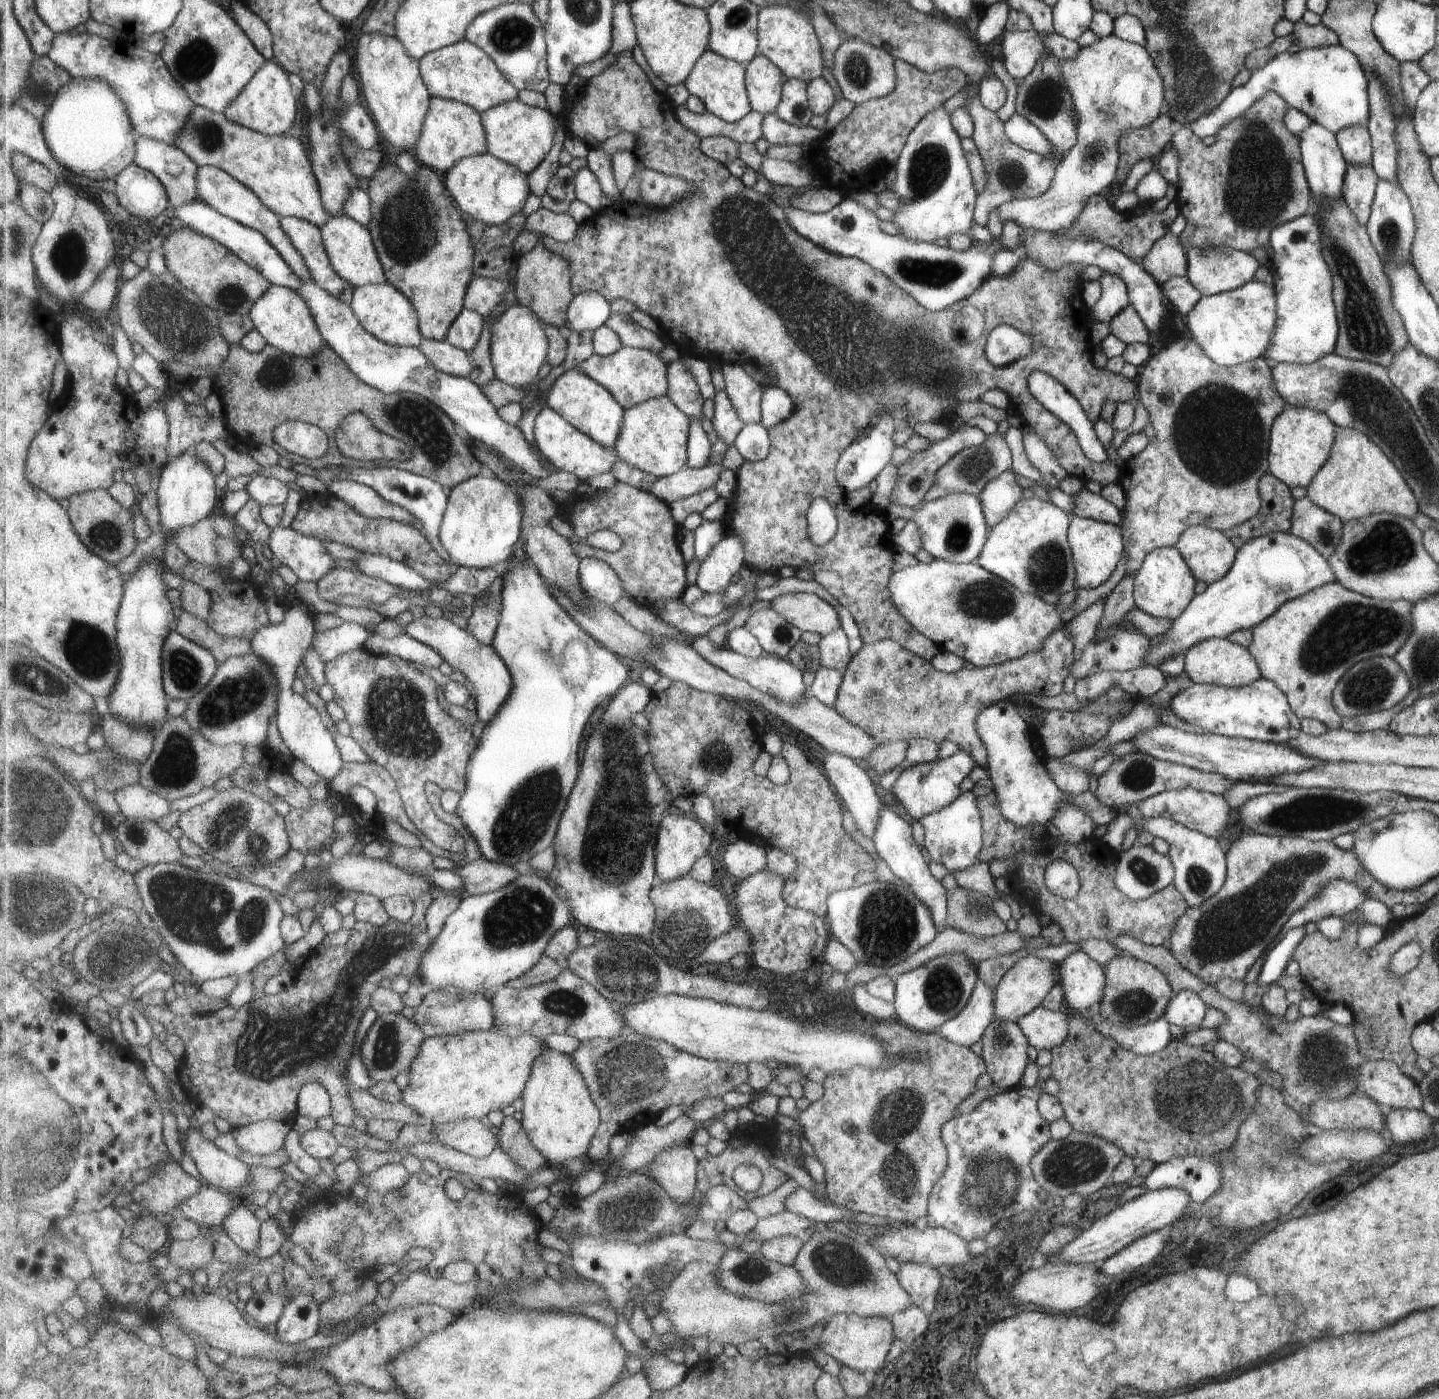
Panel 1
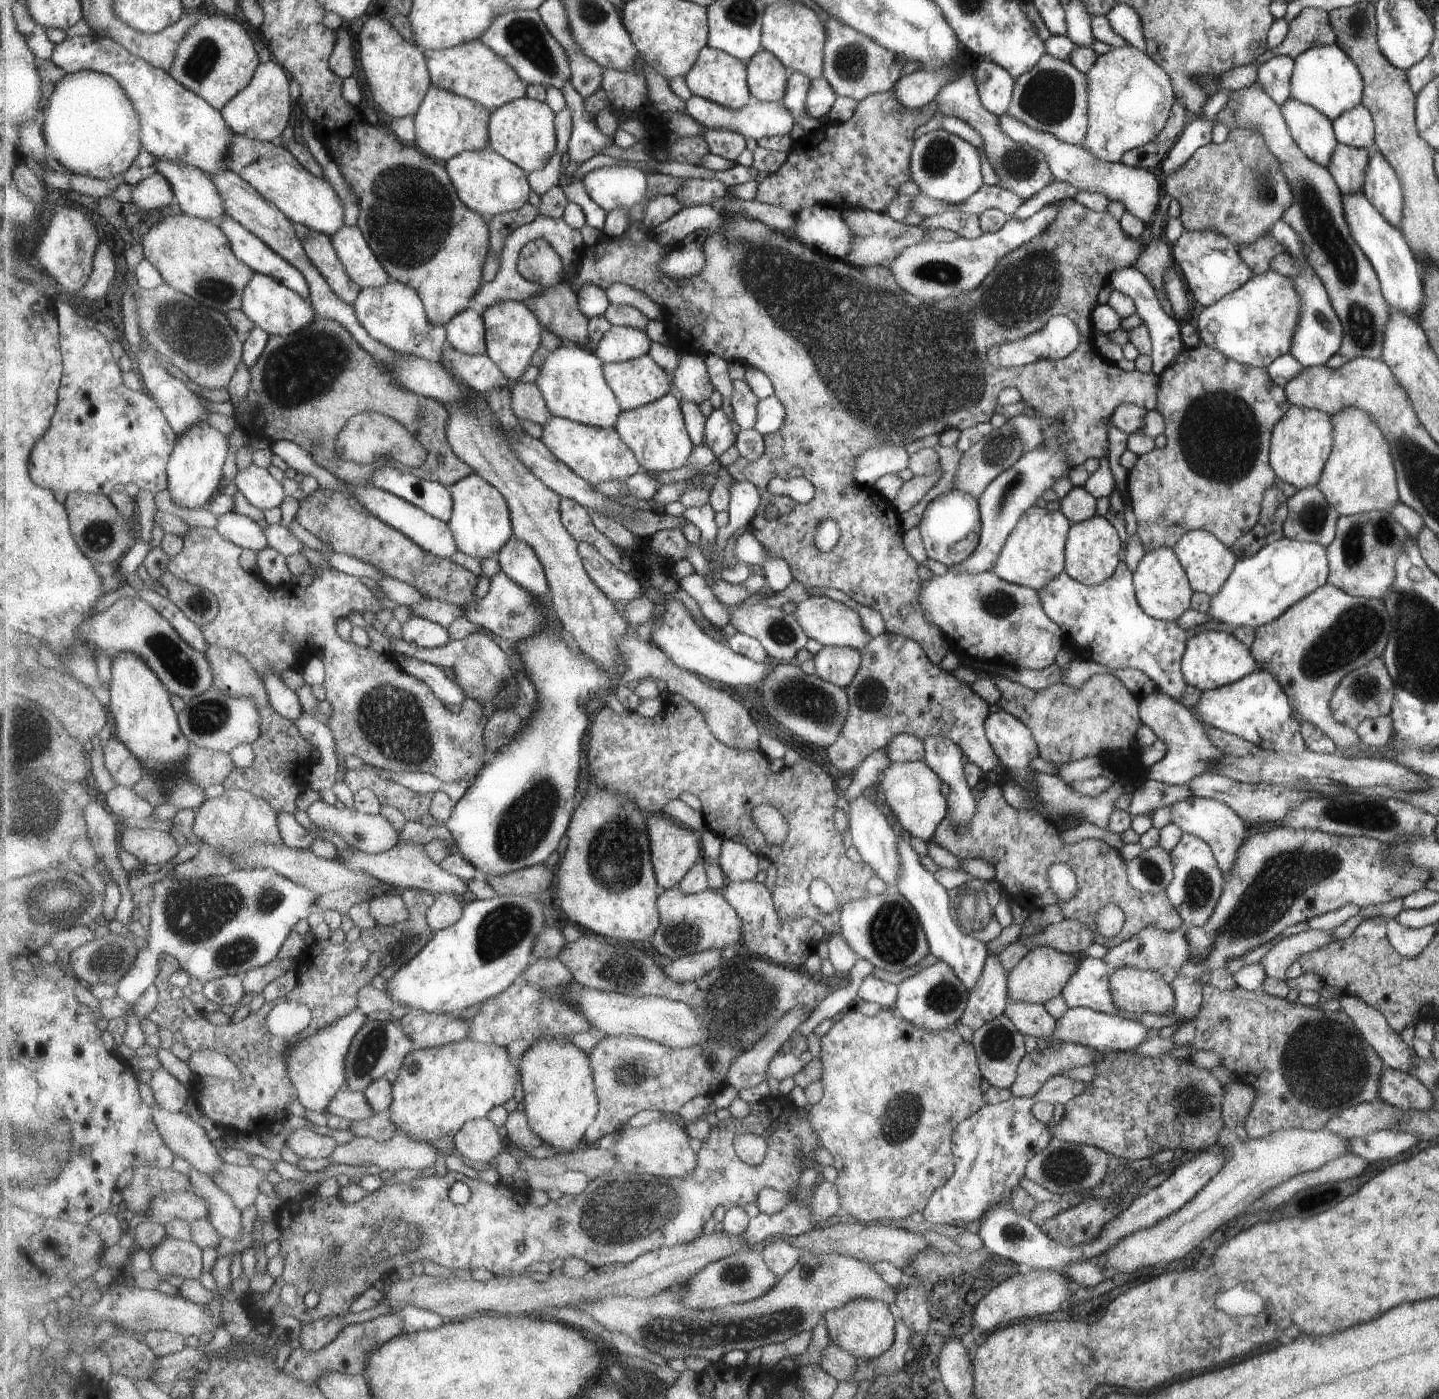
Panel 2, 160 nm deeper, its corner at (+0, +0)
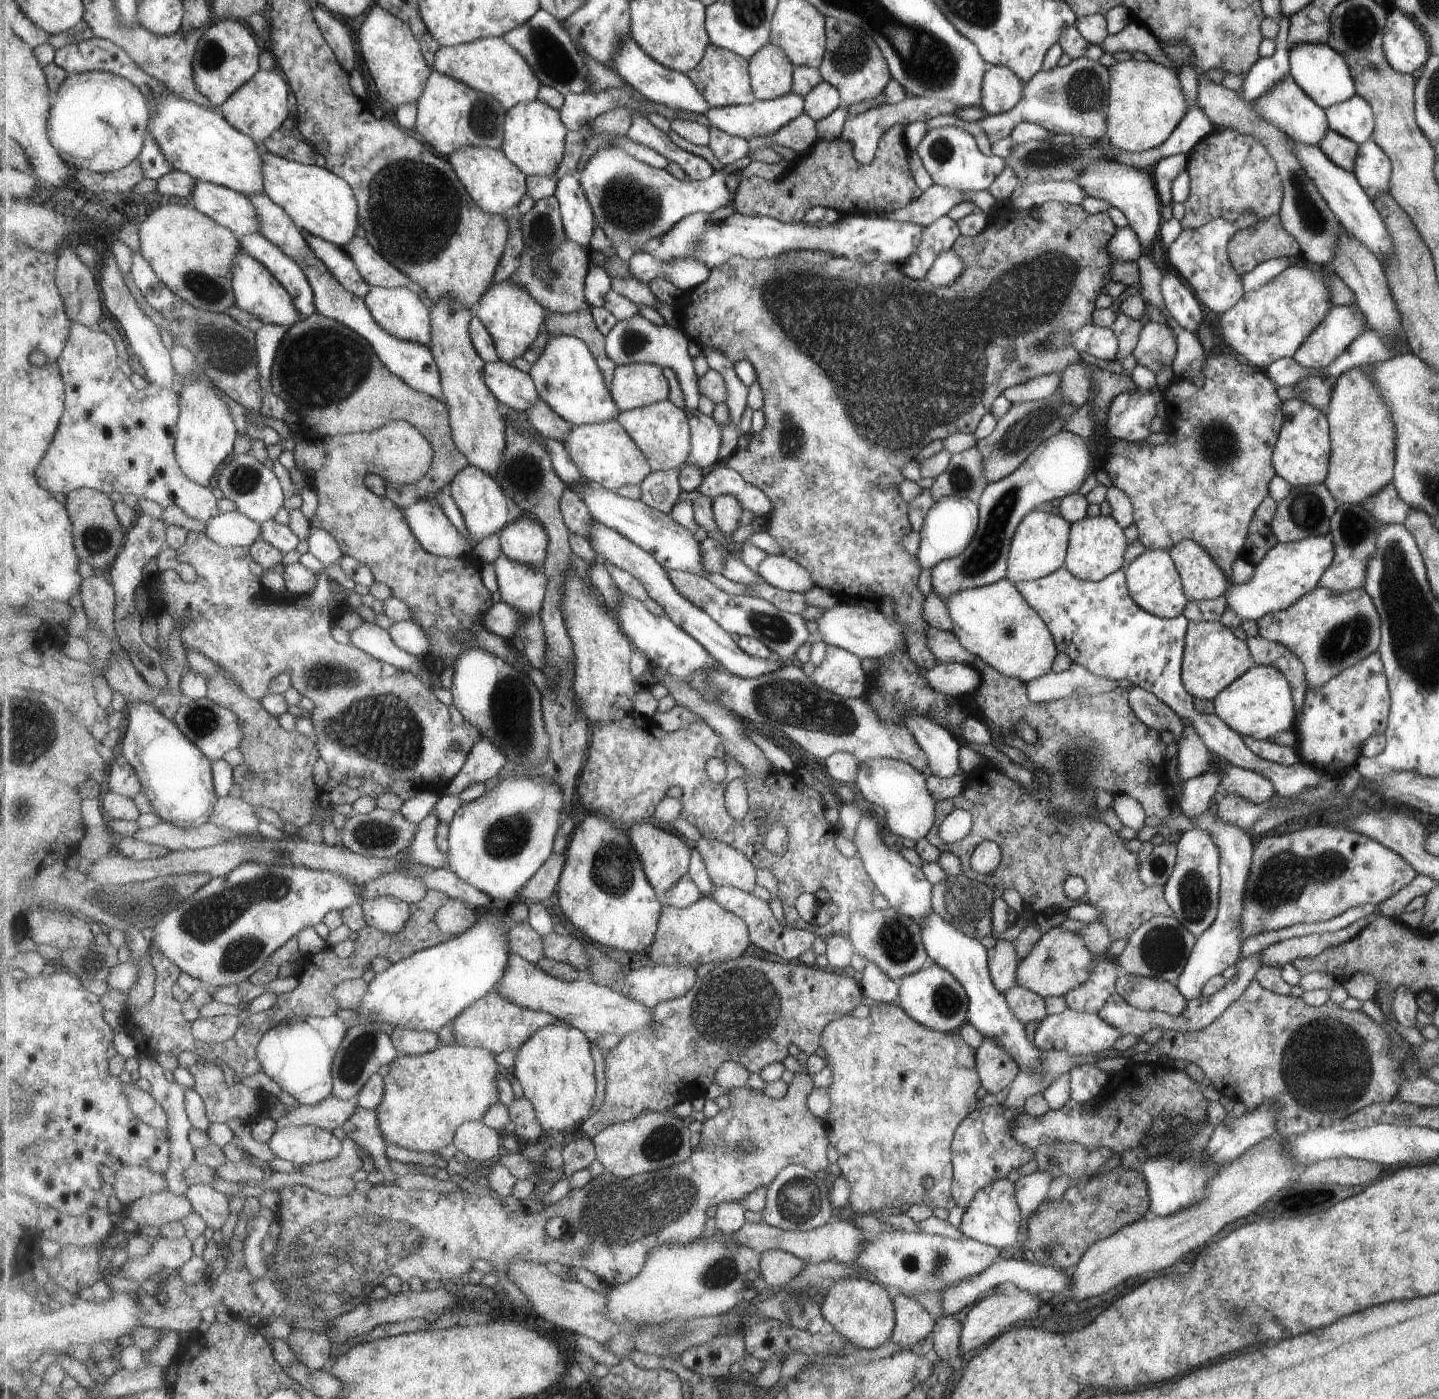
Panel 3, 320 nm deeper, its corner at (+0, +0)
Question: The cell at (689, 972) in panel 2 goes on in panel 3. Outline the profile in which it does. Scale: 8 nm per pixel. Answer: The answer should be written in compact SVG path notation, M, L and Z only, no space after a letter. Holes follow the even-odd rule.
M657 965L639 967L630 970L621 986L618 988L621 994L633 1000L642 1002L645 1006L655 1010L663 1001L670 1001L685 996L693 985L699 980L695 977L695 965Z

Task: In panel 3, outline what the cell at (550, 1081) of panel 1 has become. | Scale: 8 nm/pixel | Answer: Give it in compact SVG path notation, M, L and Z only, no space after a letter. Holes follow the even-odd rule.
M565 1021L544 1026L533 1033L517 1051L514 1075L523 1088L524 1096L532 1100L536 1108L537 1118L545 1128L546 1133L572 1129L576 1124L583 1124L594 1107L597 1094L596 1060L592 1053L592 1042L588 1033L575 1028Z

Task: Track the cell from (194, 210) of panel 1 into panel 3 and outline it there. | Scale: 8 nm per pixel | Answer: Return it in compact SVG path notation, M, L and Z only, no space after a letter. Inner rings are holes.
M253 233L241 237L241 249L251 253L280 280L280 283L293 297L296 307L303 318L315 315L316 294L304 268L293 260L286 252L283 252L273 241L270 241L261 233Z

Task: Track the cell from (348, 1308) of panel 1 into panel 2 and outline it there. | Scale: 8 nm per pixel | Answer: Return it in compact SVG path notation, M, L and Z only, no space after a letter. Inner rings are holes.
M335 1315L334 1317L305 1323L302 1326L302 1336L298 1344L306 1351L315 1352L331 1344L347 1326L345 1325L345 1320L343 1320L343 1315Z

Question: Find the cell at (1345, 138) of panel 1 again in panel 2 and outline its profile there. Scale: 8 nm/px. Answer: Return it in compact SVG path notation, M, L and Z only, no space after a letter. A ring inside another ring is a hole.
M1361 103L1333 119L1332 129L1338 143L1357 148L1371 148L1374 144L1375 124L1372 113Z

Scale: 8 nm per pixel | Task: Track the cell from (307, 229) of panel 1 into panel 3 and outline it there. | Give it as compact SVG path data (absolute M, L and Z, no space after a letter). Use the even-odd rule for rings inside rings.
M301 229L309 246L327 265L327 268L340 280L340 283L353 294L365 298L372 287L357 268L353 257L344 248L335 246L324 238L315 236L312 232Z

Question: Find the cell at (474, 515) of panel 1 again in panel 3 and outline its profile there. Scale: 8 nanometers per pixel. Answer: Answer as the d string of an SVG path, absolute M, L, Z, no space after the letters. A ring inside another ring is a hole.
M469 464L453 479L451 495L465 517L473 545L483 542L488 536L501 532L502 528L510 523L509 502L507 502L504 489L501 488L495 476L478 466Z

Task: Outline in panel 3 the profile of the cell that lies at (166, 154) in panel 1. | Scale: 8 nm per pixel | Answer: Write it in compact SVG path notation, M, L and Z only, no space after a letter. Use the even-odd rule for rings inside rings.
M198 180L191 201L197 210L230 228L240 238L261 233L262 224L257 219L255 205L246 194Z

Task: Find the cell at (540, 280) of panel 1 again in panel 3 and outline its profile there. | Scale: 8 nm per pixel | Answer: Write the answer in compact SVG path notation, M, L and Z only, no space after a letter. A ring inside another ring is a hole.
M591 310L567 314L548 313L545 326L551 335L573 335L584 340L592 349L610 390L619 365L609 358L606 352L606 336L599 330Z

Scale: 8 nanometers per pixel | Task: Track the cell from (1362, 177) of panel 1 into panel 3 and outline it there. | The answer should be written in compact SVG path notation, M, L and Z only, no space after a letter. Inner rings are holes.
M1329 129L1325 131L1324 137L1316 145L1321 152L1325 153L1325 156L1328 156L1329 160L1332 160L1333 164L1352 172L1356 152L1359 150L1359 145L1356 142Z

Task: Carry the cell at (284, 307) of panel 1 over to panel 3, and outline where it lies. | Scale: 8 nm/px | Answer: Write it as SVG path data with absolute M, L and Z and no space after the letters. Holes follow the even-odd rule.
M239 249L234 258L233 280L236 292L236 305L241 310L260 318L264 324L294 327L303 319L289 291L277 280L277 277L251 253Z

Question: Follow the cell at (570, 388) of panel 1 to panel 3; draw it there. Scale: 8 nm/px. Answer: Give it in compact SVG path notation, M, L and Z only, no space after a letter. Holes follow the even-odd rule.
M550 334L543 354L532 364L530 373L536 382L540 398L545 399L559 416L574 425L597 424L615 419L621 412L592 349L580 338Z

